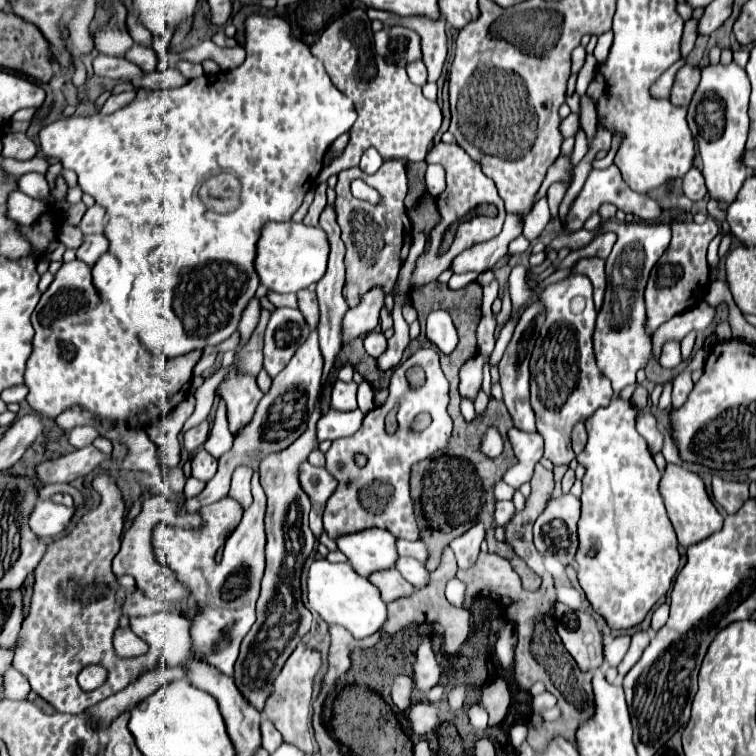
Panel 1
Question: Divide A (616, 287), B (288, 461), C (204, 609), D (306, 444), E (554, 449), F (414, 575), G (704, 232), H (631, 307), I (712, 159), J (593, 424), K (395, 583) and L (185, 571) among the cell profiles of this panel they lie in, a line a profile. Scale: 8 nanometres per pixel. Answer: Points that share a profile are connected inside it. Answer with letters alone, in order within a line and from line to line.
A H
B D
C L
E
F
G
I
J
K

